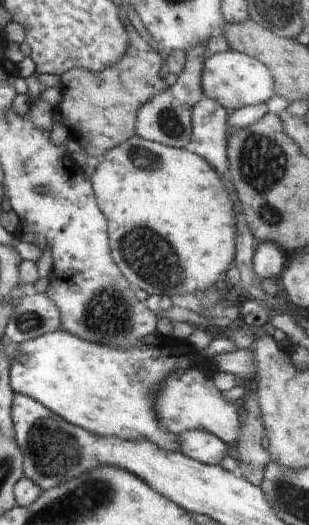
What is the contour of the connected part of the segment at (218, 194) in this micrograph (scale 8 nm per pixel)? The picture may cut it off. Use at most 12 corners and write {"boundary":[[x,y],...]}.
{"boundary":[[134,134],[91,186],[149,294],[233,267],[233,199],[196,152]]}

